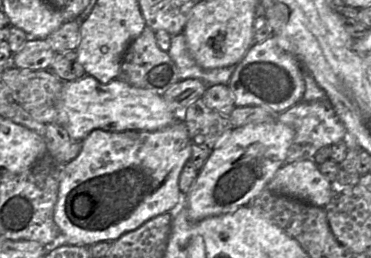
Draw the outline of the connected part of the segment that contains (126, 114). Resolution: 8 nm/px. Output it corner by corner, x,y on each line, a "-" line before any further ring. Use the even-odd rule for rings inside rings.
85,74
80,79
64,81
58,99
58,123
68,132
72,142
81,142
95,129
109,132
157,131
178,119
177,113
162,96
119,79
103,84

